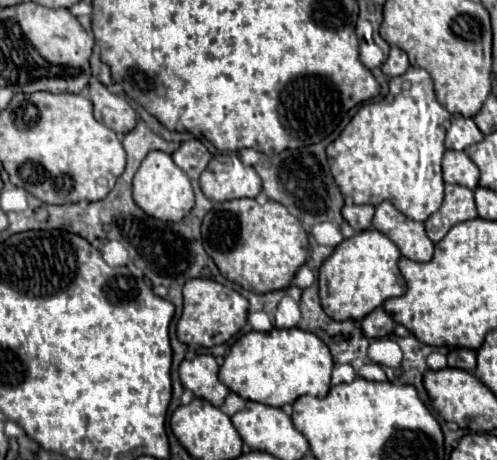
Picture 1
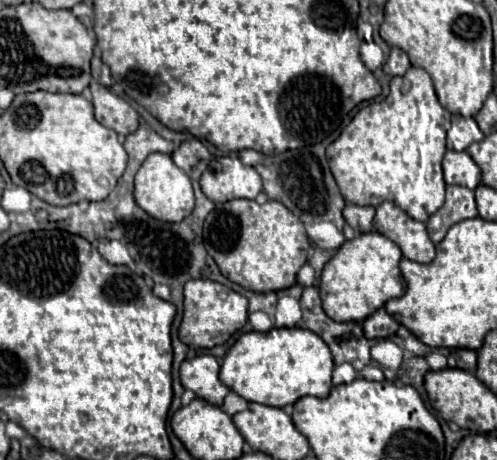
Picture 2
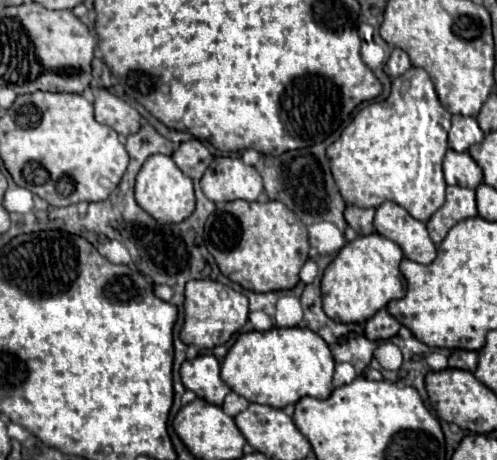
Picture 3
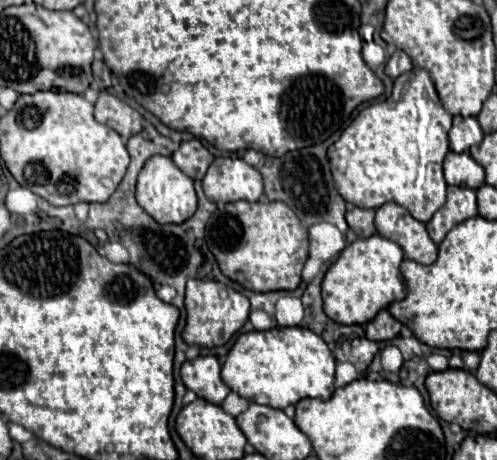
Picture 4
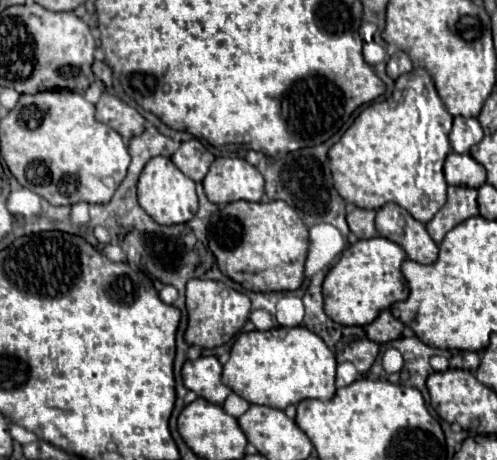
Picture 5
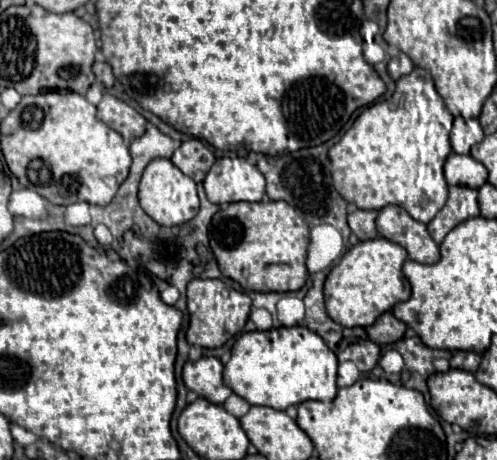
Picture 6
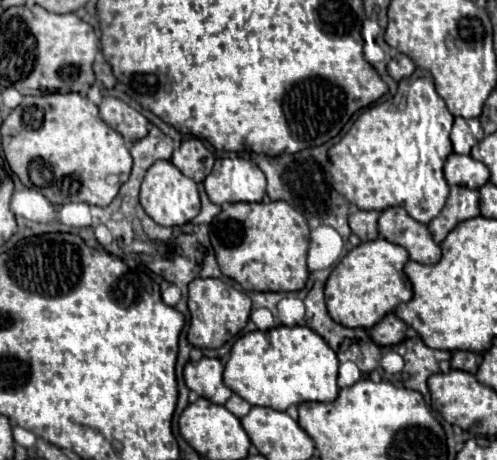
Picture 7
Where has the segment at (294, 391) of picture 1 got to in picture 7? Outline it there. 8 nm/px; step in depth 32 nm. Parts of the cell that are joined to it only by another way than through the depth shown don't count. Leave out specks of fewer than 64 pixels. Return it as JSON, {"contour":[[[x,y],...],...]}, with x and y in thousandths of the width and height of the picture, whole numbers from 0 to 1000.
{"contour":[[[559,709],[539,722],[499,722],[483,730],[471,752],[463,783],[451,800],[451,835],[491,865],[507,883],[539,883],[551,891],[575,891],[588,878],[608,878],[608,874],[668,874],[680,861],[680,778],[668,757],[652,743],[648,730],[628,722],[620,709]]]}

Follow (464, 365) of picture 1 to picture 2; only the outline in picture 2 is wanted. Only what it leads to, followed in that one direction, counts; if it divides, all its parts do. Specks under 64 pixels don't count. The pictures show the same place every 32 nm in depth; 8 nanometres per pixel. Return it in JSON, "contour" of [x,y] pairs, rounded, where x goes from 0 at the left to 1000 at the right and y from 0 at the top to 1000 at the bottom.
{"contour":[[[909,761],[901,774],[901,796],[905,800],[930,800],[942,809],[958,804],[958,765],[954,761]]]}

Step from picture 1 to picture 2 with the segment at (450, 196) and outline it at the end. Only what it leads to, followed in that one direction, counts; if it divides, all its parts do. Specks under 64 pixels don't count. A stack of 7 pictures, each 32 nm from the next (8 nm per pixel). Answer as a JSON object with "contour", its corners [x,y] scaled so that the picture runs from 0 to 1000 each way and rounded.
{"contour":[[[901,404],[889,452],[873,461],[857,483],[861,513],[873,530],[881,530],[913,487],[958,470],[962,470],[962,457],[954,439],[954,417],[934,404]]]}

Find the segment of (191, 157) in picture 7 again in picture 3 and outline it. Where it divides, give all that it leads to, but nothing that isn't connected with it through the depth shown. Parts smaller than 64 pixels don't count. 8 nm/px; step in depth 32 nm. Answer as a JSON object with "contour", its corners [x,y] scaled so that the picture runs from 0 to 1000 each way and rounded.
{"contour":[[[386,300],[386,304],[362,313],[362,322],[346,335],[346,348],[382,387],[406,387],[419,357],[427,352],[427,335],[402,304]]]}

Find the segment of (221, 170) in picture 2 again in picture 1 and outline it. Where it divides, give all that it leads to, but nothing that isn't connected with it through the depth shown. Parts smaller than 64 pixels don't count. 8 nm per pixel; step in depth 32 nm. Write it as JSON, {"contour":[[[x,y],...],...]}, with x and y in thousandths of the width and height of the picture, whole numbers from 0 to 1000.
{"contour":[[[439,335],[406,374],[402,409],[414,430],[455,439],[471,430],[515,430],[527,413],[527,391],[515,370],[487,357],[475,335]]]}

